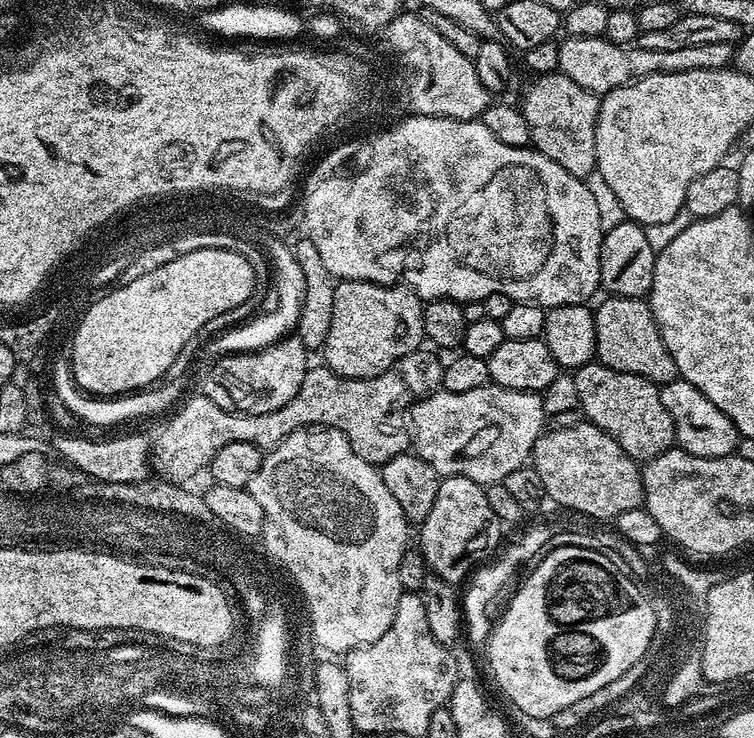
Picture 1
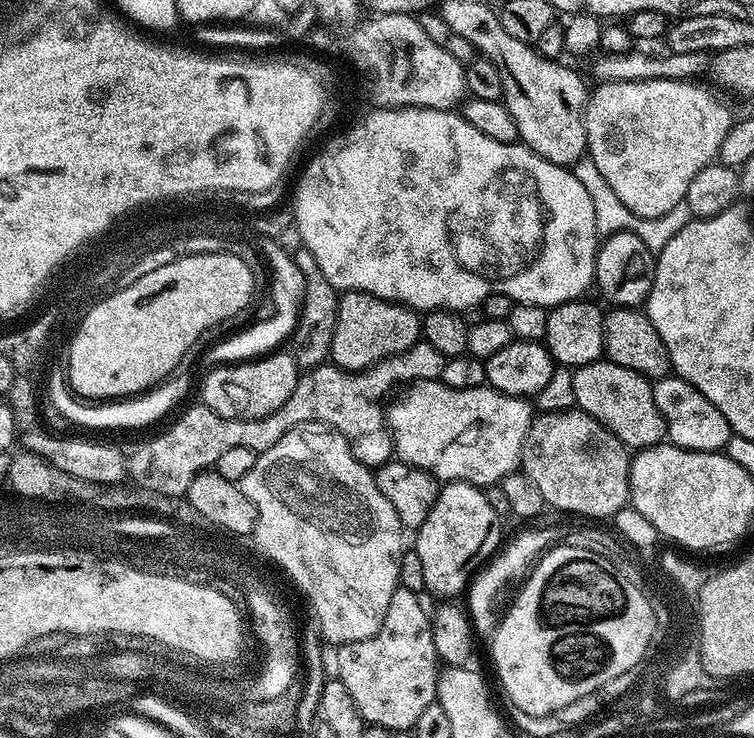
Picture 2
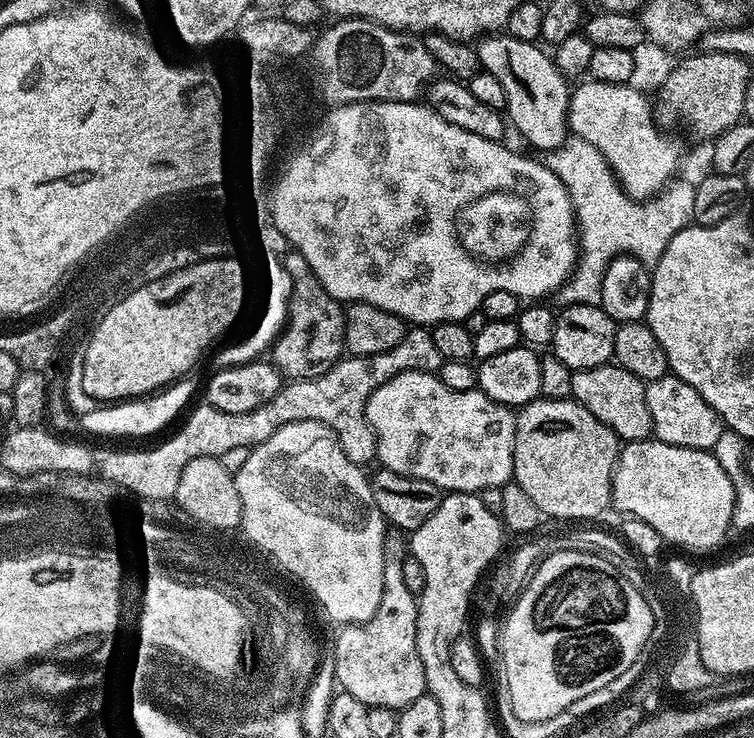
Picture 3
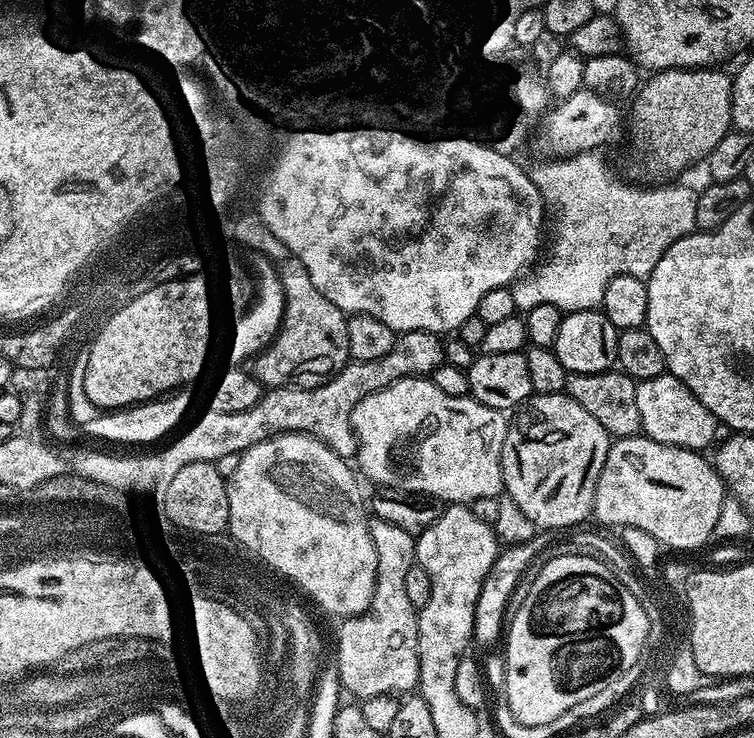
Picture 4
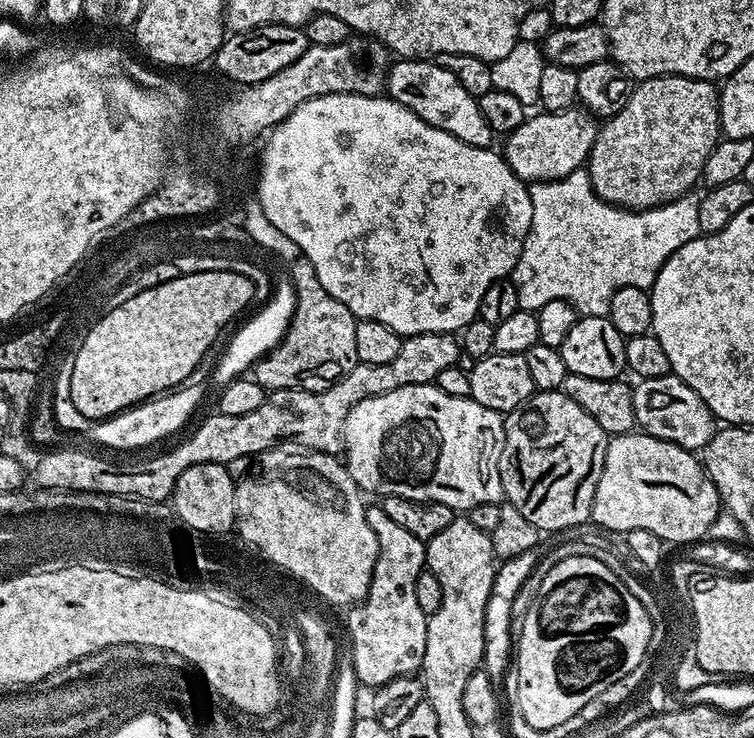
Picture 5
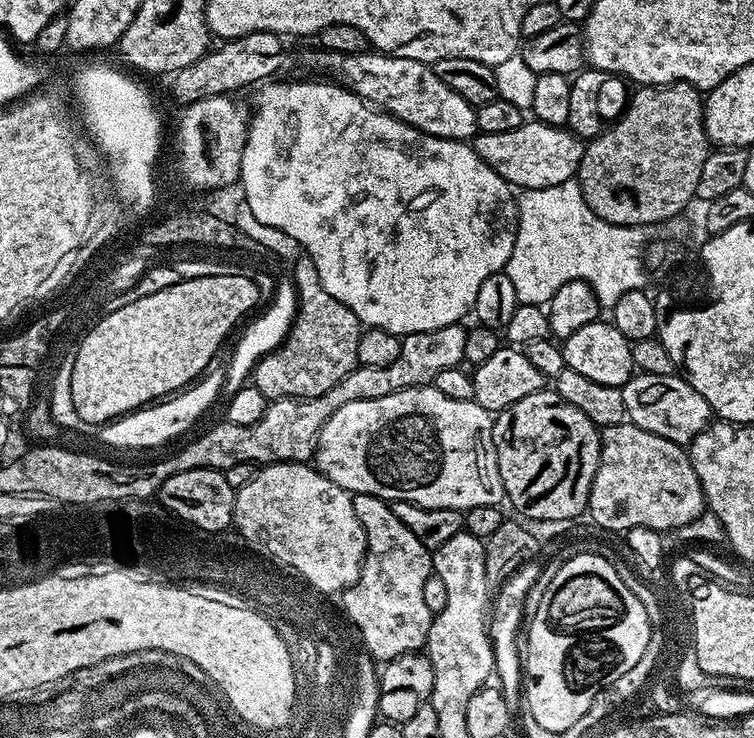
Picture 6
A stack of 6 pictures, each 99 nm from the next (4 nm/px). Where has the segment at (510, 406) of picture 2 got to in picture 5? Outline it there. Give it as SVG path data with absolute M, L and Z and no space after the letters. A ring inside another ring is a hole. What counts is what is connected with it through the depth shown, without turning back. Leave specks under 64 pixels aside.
M411 384L402 386L398 390L390 390L386 394L378 394L358 402L348 411L344 420L344 434L342 437L342 460L346 465L350 478L360 487L361 492L371 494L377 492L380 498L397 496L411 500L425 500L426 502L442 502L442 506L450 506L454 510L467 510L478 506L482 502L500 504L504 500L504 487L500 473L500 459L504 453L504 416L499 412L490 410L471 398L454 398L454 394L446 394L435 384Z

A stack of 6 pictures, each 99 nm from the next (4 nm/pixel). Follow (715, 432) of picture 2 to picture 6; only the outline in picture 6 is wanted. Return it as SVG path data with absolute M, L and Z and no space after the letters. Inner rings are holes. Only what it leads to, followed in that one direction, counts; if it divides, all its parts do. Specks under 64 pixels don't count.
M636 372L622 388L622 402L626 402L626 417L631 423L681 446L691 444L693 438L702 434L702 430L714 420L706 398L702 398L702 394L698 394L698 390L694 390L694 386L690 386L680 374L667 376Z

